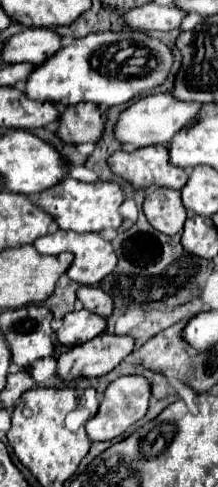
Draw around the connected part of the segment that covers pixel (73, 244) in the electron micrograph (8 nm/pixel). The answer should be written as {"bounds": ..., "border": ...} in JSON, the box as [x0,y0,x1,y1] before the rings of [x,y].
{"bounds":[35,231,117,285],"border":[[[53,231],[47,233],[45,237],[35,241],[35,249],[43,255],[59,255],[63,251],[71,251],[75,255],[73,265],[69,267],[69,279],[79,283],[79,285],[93,285],[99,283],[103,277],[107,277],[115,265],[117,265],[117,255],[113,251],[111,241],[103,239],[99,233],[75,233],[75,231]]]}

